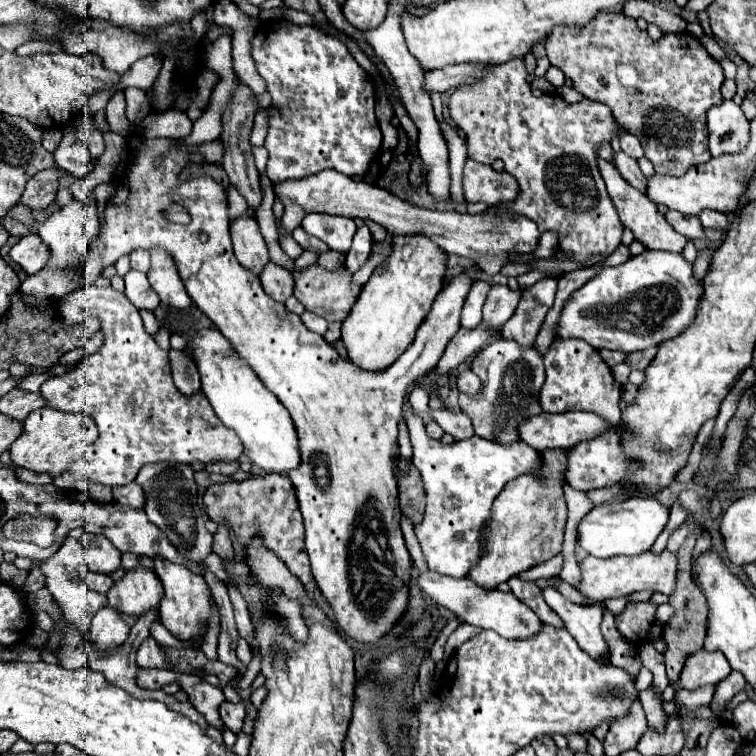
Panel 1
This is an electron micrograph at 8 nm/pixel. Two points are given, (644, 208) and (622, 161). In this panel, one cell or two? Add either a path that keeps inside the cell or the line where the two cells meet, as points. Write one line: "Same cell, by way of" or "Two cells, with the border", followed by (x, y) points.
Two cells, with the border (613, 162), (620, 175), (630, 185), (645, 192)

